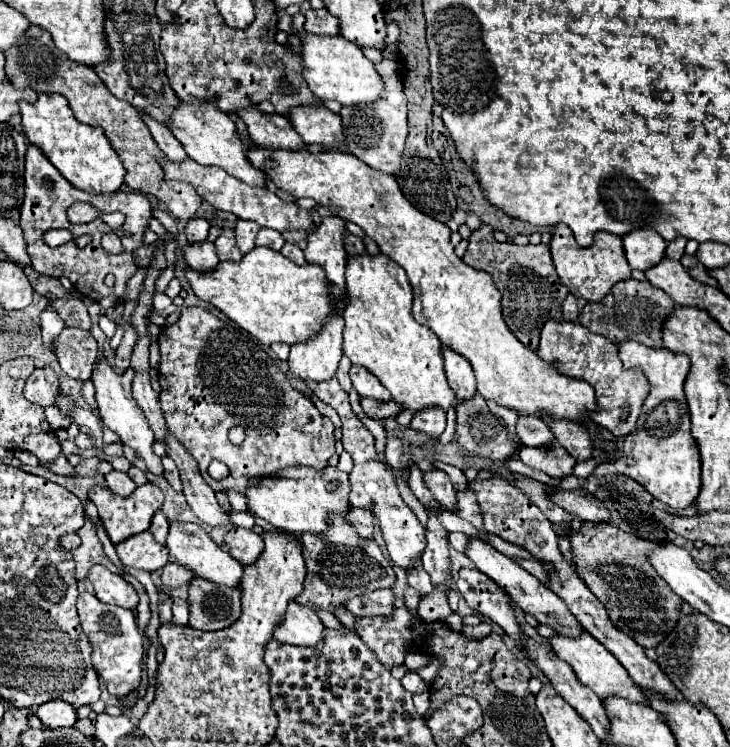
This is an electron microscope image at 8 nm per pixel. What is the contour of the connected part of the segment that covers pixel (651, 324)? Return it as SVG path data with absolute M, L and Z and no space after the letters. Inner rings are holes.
M626 279L616 283L600 303L586 303L578 323L614 343L636 339L648 347L662 347L662 325L672 309L674 301L662 289L650 285L648 281Z

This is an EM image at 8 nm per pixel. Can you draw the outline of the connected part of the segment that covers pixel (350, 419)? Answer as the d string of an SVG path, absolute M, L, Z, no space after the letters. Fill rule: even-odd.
M332 377L328 381L306 381L308 389L320 397L324 403L328 403L330 407L336 409L336 413L342 419L342 443L344 449L352 455L354 459L354 469L350 471L350 505L352 507L362 507L374 513L380 529L382 529L382 537L388 549L390 559L402 567L408 569L412 557L422 555L424 553L424 525L420 525L420 521L416 519L416 515L412 513L412 509L404 503L398 487L396 487L396 479L394 475L384 467L384 463L378 459L378 451L374 445L374 435L362 425L362 421L354 415L350 403L348 403L348 393L340 387L338 379Z

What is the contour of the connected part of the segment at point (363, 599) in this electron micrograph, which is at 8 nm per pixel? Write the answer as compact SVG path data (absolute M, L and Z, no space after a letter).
M376 589L360 597L350 597L344 605L356 617L376 617L392 613L394 593L390 589Z

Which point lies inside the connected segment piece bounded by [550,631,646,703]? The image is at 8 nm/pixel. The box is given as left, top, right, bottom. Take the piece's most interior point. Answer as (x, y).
(594, 665)

